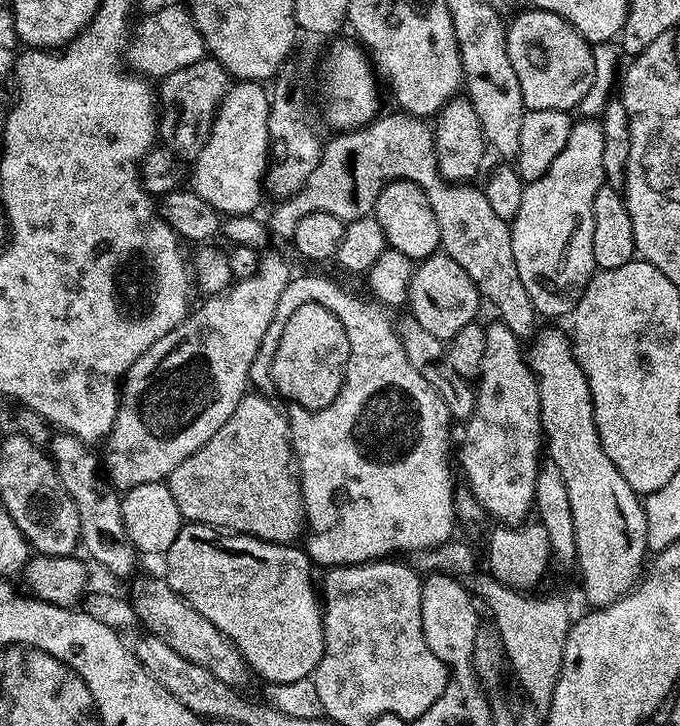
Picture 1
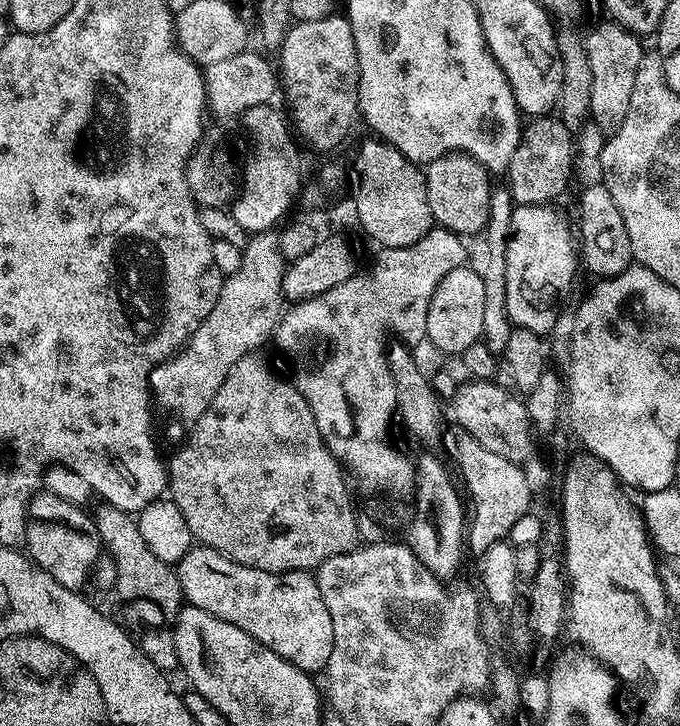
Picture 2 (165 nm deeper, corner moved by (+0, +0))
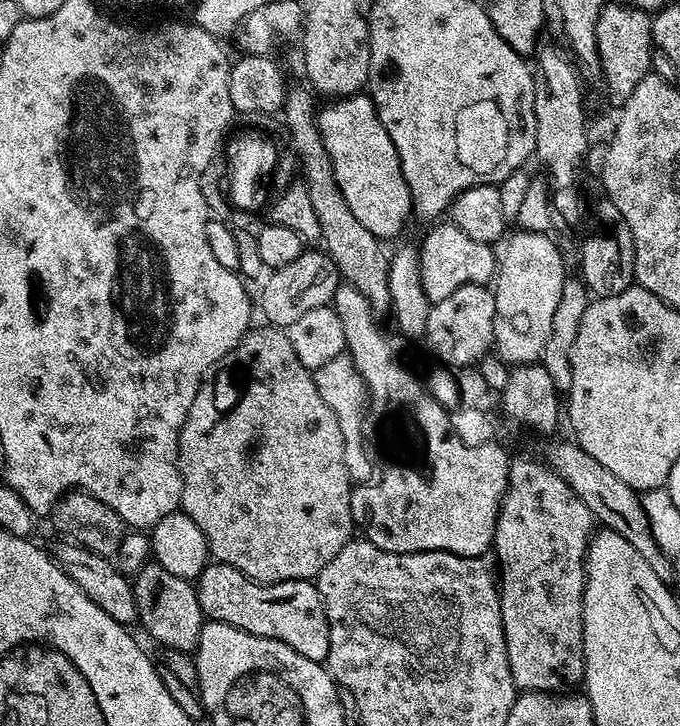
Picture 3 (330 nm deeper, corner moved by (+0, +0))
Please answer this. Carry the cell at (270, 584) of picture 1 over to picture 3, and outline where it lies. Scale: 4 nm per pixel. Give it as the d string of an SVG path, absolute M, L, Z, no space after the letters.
M219 562L209 563L194 584L200 609L208 620L217 620L258 634L262 638L281 640L286 646L298 650L302 658L327 661L330 650L330 634L324 603L312 580L287 580L277 584L259 584L246 578L234 566Z

